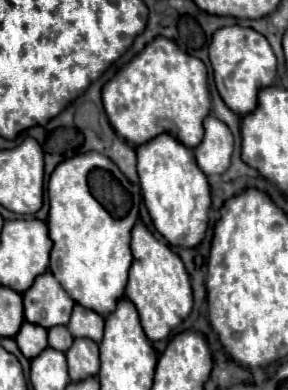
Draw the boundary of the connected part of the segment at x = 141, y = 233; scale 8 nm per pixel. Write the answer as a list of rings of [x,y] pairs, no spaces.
[[[138,222],[132,230],[132,256],[134,264],[130,266],[126,298],[136,306],[148,340],[164,340],[192,312],[192,286],[188,272],[182,260],[164,242],[160,242],[142,222]]]

